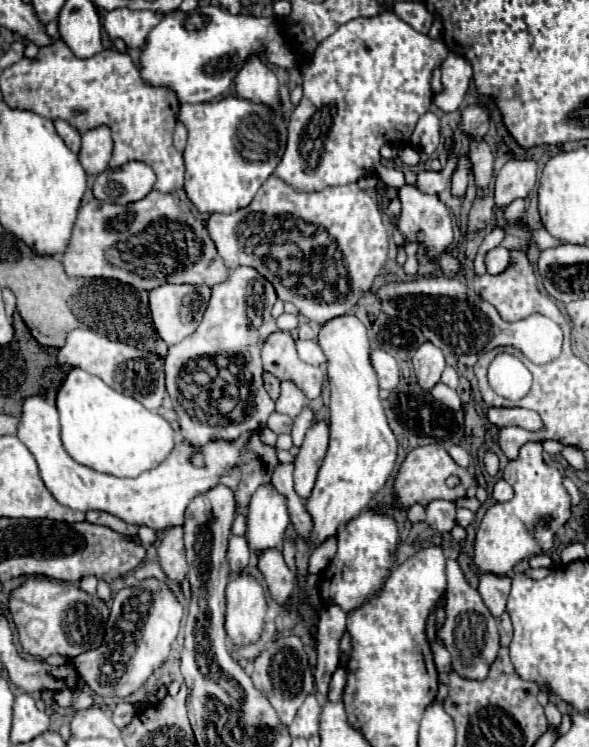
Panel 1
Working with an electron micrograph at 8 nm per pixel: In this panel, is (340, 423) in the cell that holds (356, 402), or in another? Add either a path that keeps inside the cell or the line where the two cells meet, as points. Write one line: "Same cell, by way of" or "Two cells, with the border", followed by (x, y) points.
Same cell, by way of (350, 411)

